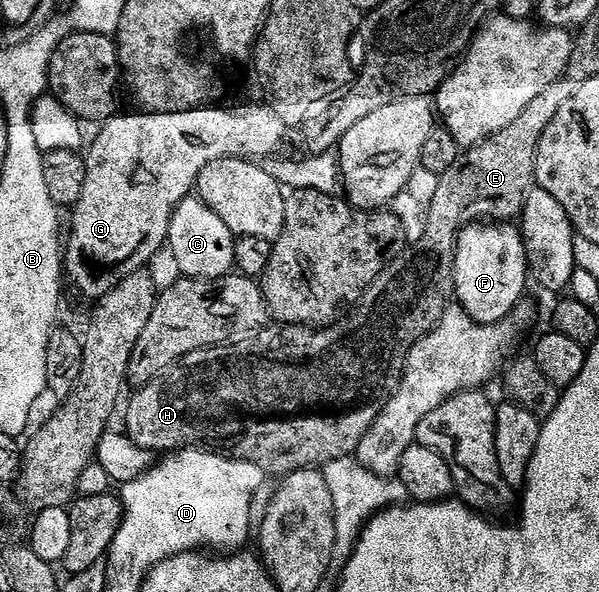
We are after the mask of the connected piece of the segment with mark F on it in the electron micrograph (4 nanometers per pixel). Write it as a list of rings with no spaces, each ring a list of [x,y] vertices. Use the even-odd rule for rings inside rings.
[[[477,223],[475,225],[469,225],[467,229],[461,229],[455,242],[454,250],[456,249],[456,289],[454,285],[454,297],[458,300],[459,308],[463,309],[465,313],[470,315],[470,319],[474,319],[479,325],[493,325],[498,323],[502,319],[506,319],[511,315],[512,310],[517,305],[521,304],[522,298],[520,297],[524,293],[524,288],[530,285],[530,272],[527,251],[524,249],[524,238],[521,237],[521,230],[512,223]]]

